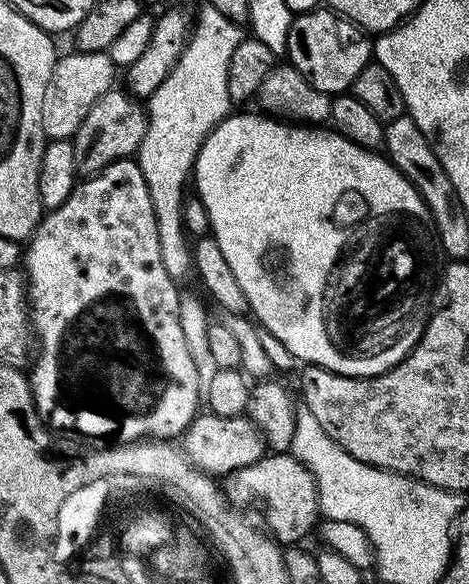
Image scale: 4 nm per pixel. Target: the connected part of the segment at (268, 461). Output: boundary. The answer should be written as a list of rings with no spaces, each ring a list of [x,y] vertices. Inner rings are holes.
[[[265,454],[258,462],[231,473],[230,480],[244,488],[249,502],[264,515],[263,523],[277,544],[299,545],[303,541],[300,539],[317,527],[320,503],[312,471],[291,454]]]

